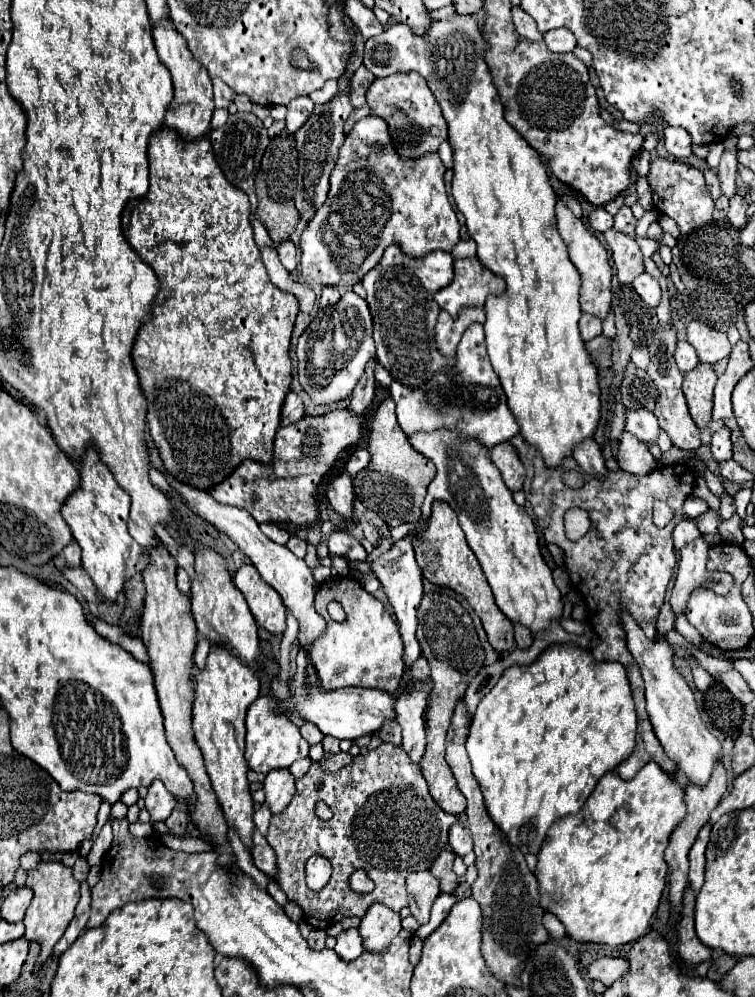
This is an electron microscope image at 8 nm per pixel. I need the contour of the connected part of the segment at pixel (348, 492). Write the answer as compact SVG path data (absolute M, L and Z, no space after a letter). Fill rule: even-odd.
M341 473L337 477L331 479L329 487L327 487L327 499L331 503L331 507L341 513L345 519L353 517L353 483L351 483L351 475L349 473Z

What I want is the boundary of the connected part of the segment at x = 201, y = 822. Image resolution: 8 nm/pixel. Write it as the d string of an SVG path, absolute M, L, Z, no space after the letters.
M157 543L155 547L149 547L151 563L143 571L143 583L147 589L145 595L145 607L143 607L143 617L141 617L141 639L149 651L151 657L151 671L155 677L155 689L159 695L161 711L165 717L165 731L167 731L167 741L177 757L177 761L187 769L191 775L191 781L195 785L195 795L197 803L189 805L191 819L197 823L197 827L203 833L209 833L209 837L215 843L215 851L219 853L219 863L225 867L235 867L235 859L231 855L231 847L227 843L227 821L221 813L221 807L217 805L215 791L211 787L209 775L203 765L203 755L195 743L193 729L191 729L191 703L193 703L193 681L191 681L191 665L193 665L193 651L197 643L197 629L193 623L191 615L191 605L189 597L185 597L177 585L175 585L175 571L177 563L165 549L165 545Z

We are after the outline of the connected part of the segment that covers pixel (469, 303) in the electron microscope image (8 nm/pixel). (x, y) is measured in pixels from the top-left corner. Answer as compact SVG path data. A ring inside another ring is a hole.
M477 257L455 259L455 277L453 281L435 293L435 301L451 317L459 315L461 307L479 307L485 305L489 293L503 293L505 281L491 273Z

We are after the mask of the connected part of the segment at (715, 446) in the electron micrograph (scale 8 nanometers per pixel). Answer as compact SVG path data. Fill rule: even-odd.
M721 427L719 431L713 433L711 451L713 451L713 457L715 457L717 461L727 461L727 459L731 459L731 455L733 455L729 435L731 435L731 429L729 429L729 427Z

